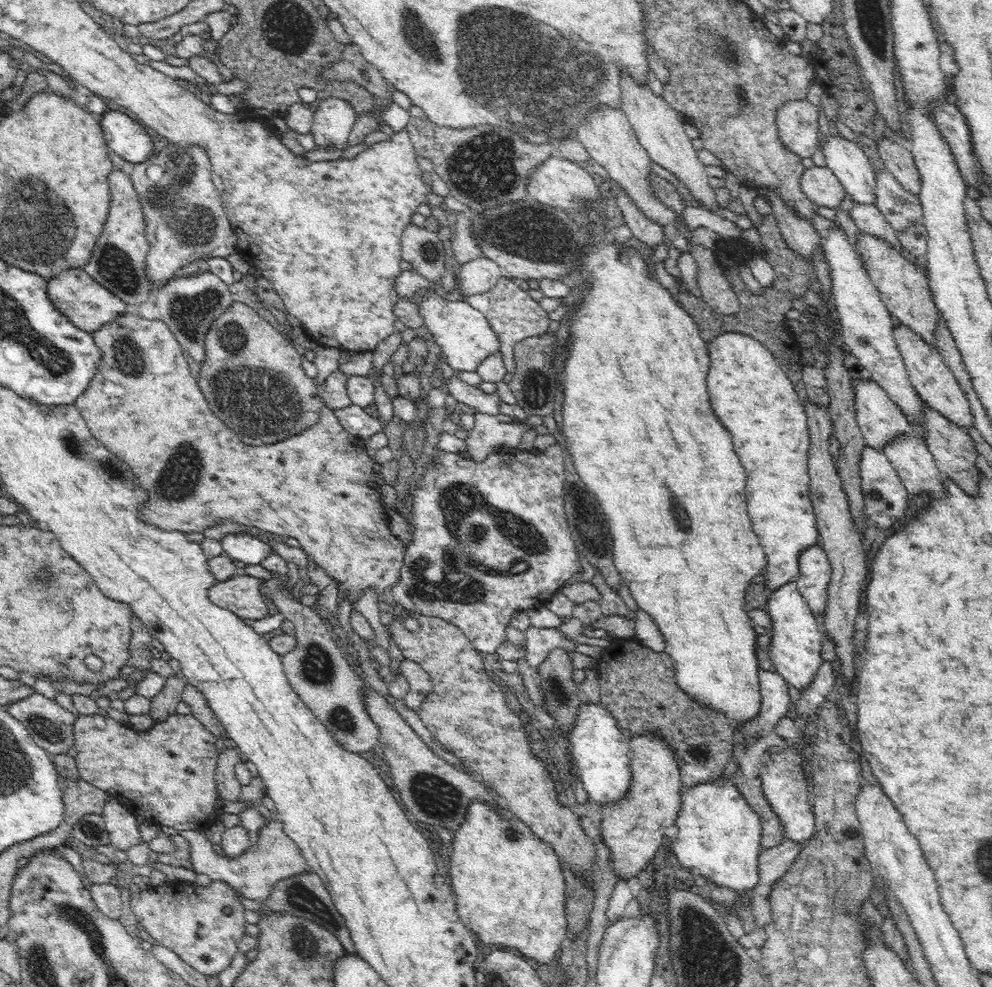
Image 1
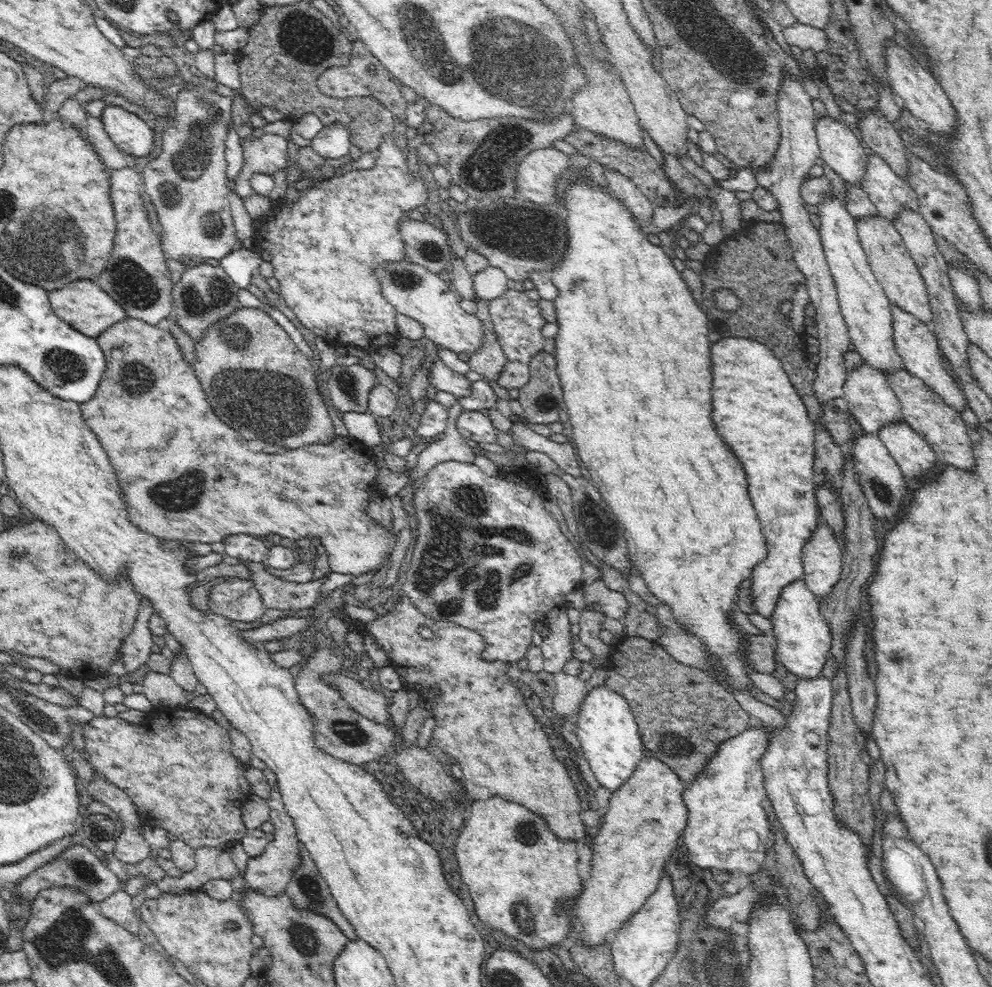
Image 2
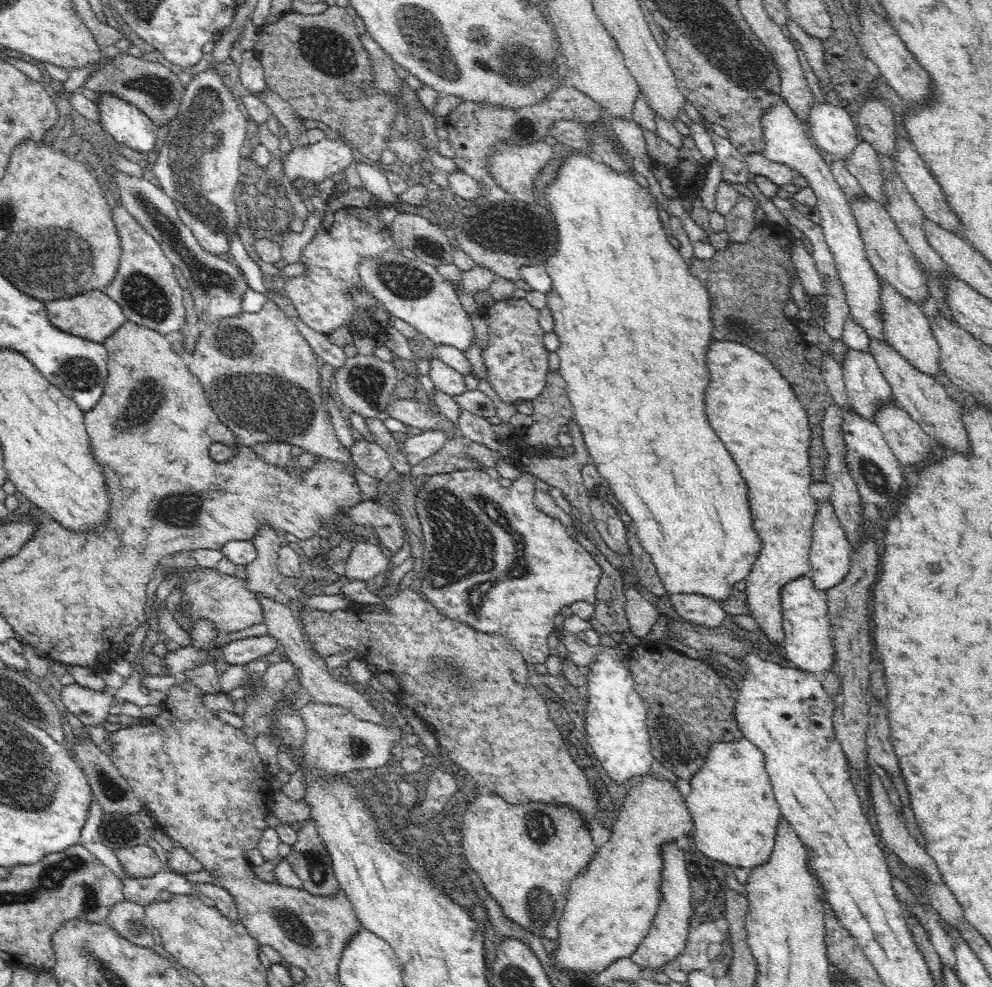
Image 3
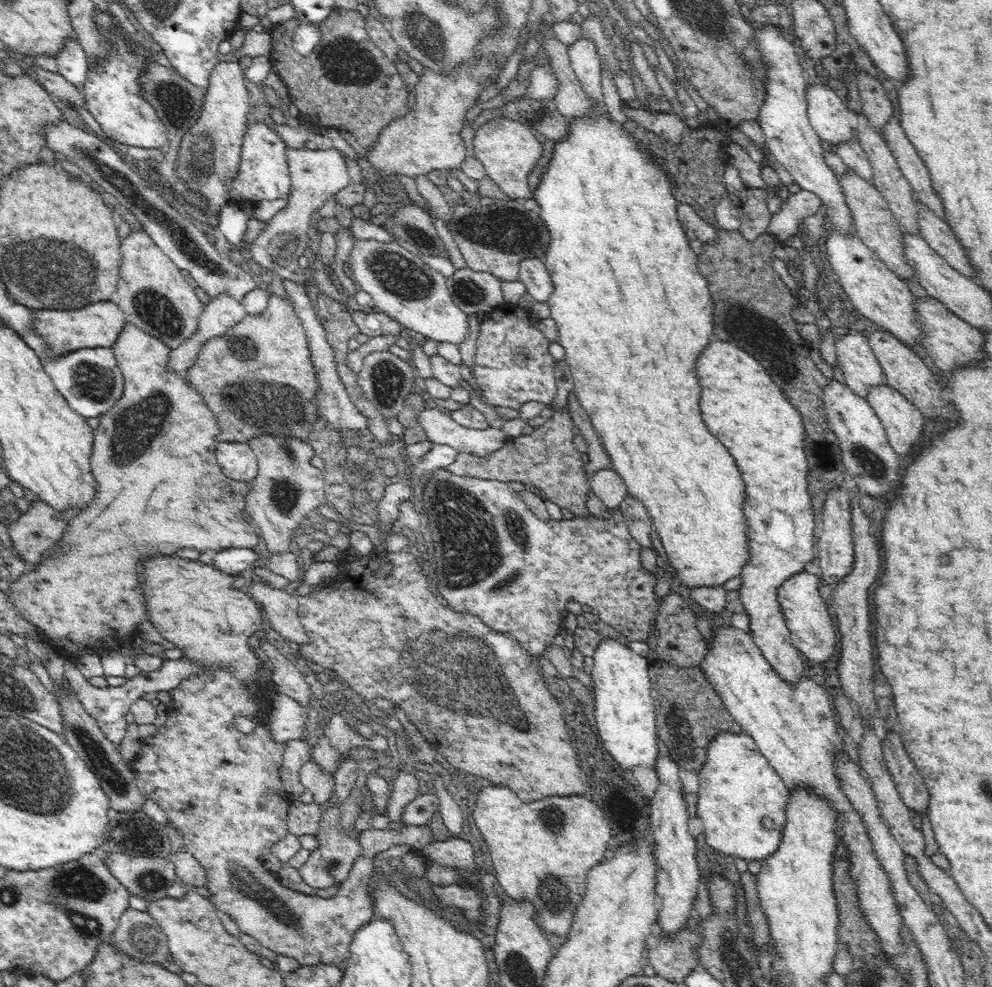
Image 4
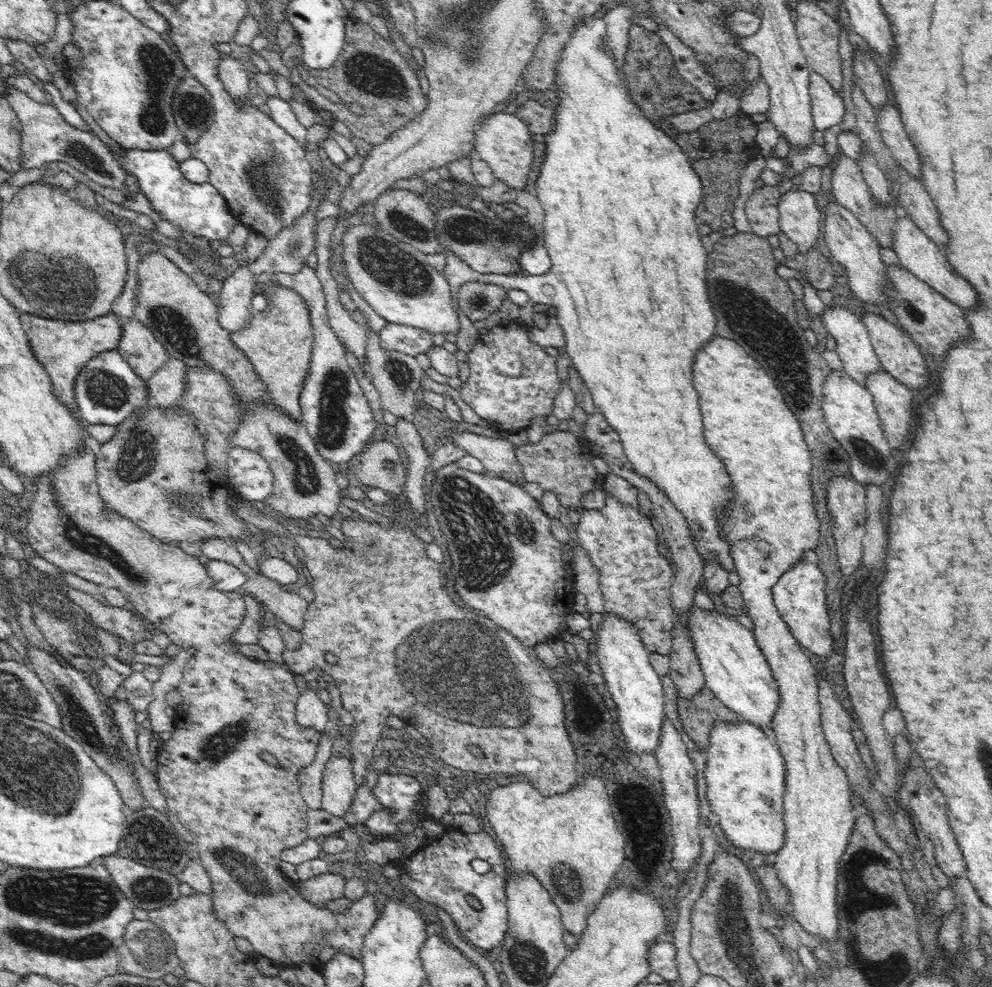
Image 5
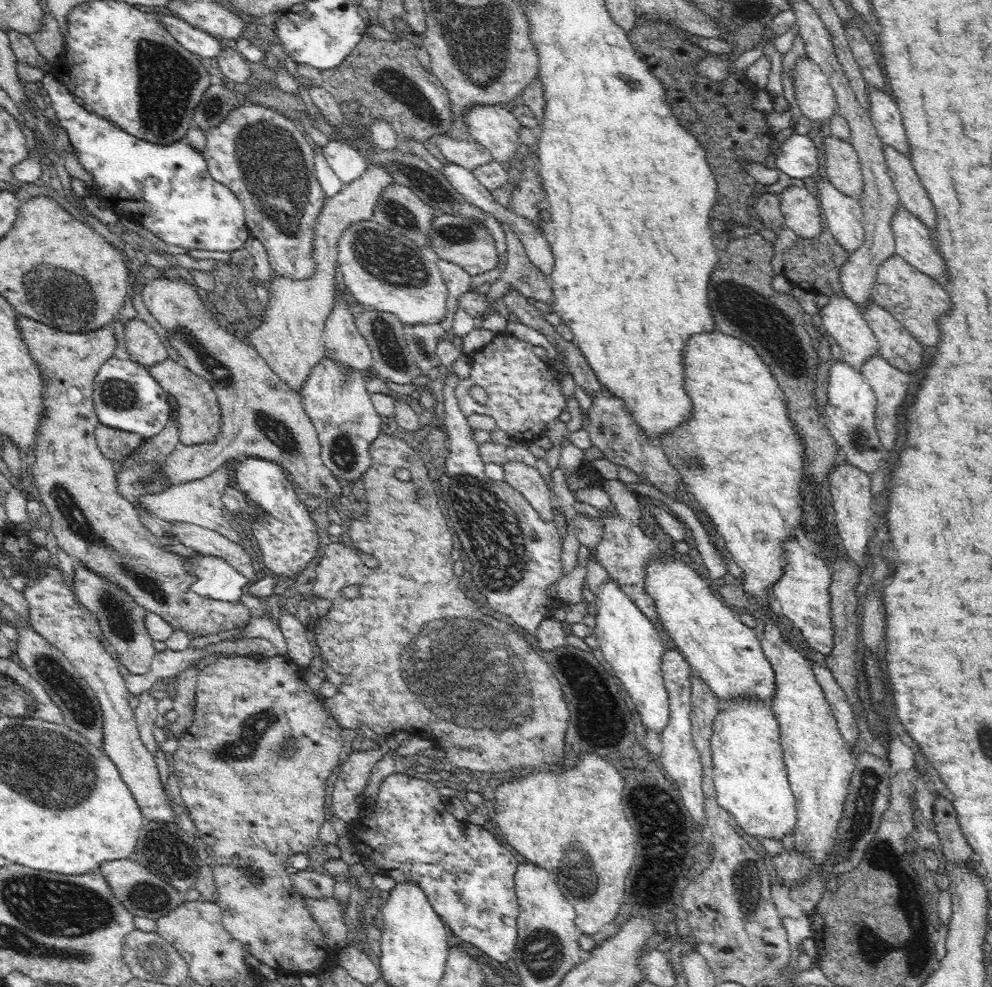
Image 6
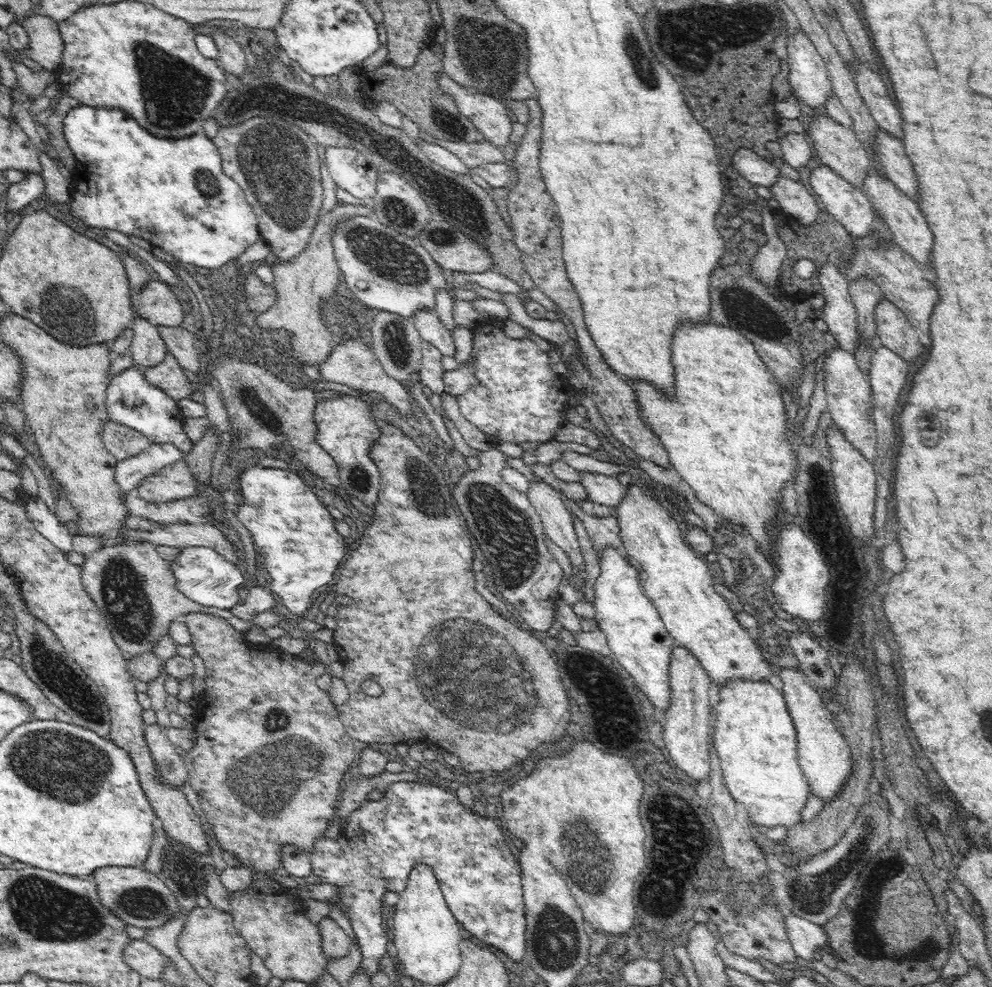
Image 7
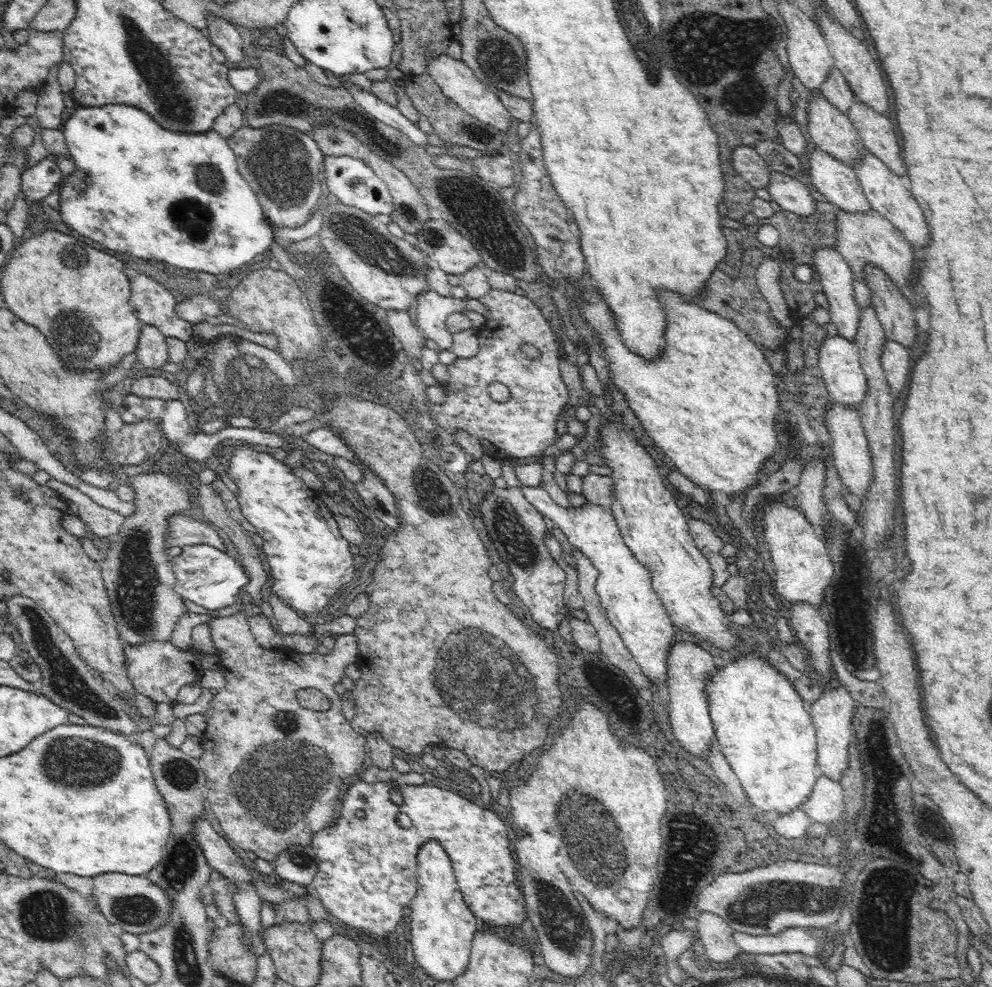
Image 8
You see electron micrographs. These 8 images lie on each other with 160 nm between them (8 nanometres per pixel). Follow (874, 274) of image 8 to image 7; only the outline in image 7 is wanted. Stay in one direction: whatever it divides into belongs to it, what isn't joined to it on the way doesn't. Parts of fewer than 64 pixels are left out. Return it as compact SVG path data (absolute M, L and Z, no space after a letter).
M884 296L880 298L880 302L875 306L875 324L881 346L890 349L908 362L922 354L924 347L920 343L920 339L918 339L917 329L910 324L903 311Z

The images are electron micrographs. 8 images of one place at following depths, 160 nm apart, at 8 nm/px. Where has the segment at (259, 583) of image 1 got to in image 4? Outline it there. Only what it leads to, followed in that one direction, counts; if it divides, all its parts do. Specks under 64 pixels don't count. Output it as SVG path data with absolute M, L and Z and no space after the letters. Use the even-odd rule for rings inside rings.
M155 555L154 558L150 558L146 562L142 562L142 566L138 568L138 574L141 576L142 581L142 597L146 601L146 612L148 620L152 621L157 626L160 634L162 634L164 640L174 644L173 648L180 649L182 659L192 661L194 665L198 665L202 672L200 674L192 674L192 676L184 679L181 684L171 691L172 699L168 705L168 713L166 714L166 722L162 722L162 726L158 726L157 730L154 730L154 734L146 734L146 738L138 738L138 754L134 754L134 758L130 758L130 762L126 762L127 768L130 769L132 780L134 784L140 789L140 792L145 796L146 800L154 801L162 810L164 810L167 820L174 822L174 826L184 834L184 842L188 848L188 852L192 852L194 858L203 866L205 875L207 878L207 890L209 891L209 897L212 904L218 911L221 911L228 917L231 917L232 921L238 924L240 931L256 939L258 944L274 951L277 955L286 956L286 958L294 958L294 961L300 963L300 965L332 965L334 967L344 967L346 961L350 959L350 946L354 934L363 928L366 924L369 924L374 918L374 901L372 901L372 884L373 871L371 862L374 859L367 859L360 857L356 864L352 867L351 873L348 875L346 881L342 882L340 886L340 894L334 896L334 898L323 898L319 896L306 896L306 894L300 894L300 892L294 892L290 888L284 886L278 886L278 875L274 872L266 869L263 865L262 856L266 853L270 853L272 846L274 846L279 840L285 839L286 835L290 834L288 830L287 814L290 810L291 797L284 788L278 769L282 766L283 756L286 750L286 742L276 742L269 732L269 728L265 726L265 722L271 710L271 698L278 694L276 683L273 682L272 668L267 666L262 659L256 657L248 644L248 638L250 636L238 636L238 632L234 632L234 628L230 626L230 620L232 622L238 622L238 618L242 618L244 610L246 614L250 614L250 620L254 616L252 608L254 608L254 602L248 598L248 594L244 592L238 592L232 588L232 577L222 573L212 565L202 564L198 561L181 559L180 557L173 555ZM238 716L245 716L251 718L257 722L257 727L253 734L246 735L241 731L236 730L234 727L234 718Z

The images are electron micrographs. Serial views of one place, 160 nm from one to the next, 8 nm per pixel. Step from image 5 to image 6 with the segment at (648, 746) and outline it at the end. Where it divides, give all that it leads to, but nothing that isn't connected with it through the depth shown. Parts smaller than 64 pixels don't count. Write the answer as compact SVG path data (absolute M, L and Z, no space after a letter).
M609 576L596 592L595 606L597 612L593 634L599 640L599 649L634 700L646 730L660 732L669 721L669 696L661 669L661 658L667 650L662 641L662 633L658 633L655 624Z

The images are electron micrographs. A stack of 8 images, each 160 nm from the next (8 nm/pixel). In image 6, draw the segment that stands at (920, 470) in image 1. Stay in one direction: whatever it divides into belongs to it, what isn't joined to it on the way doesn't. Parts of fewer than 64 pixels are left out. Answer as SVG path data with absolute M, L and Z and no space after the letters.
M880 354L871 357L861 366L877 400L875 426L884 449L891 451L898 434L897 418L900 406L906 400L910 375L892 366Z

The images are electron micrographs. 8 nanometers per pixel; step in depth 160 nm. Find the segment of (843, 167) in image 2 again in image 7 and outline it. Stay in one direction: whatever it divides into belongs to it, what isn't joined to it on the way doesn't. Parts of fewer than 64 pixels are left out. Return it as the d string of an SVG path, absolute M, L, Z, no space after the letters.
M801 28L789 35L787 54L792 92L810 108L825 104L833 94L828 69L818 49Z

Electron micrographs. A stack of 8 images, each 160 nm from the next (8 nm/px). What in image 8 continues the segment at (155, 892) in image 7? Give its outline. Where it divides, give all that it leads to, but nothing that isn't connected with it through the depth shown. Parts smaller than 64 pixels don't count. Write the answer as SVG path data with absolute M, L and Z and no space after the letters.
M106 873L92 877L92 881L99 911L121 932L142 936L161 928L170 917L169 896L145 875Z

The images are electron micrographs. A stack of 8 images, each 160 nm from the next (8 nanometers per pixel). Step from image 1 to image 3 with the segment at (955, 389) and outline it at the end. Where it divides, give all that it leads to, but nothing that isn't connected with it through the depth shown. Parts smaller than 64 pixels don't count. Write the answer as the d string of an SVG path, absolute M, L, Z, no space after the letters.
M878 277L881 286L880 306L882 316L882 329L885 340L902 357L906 358L911 365L930 376L935 376L940 369L938 356L940 347L934 337L929 320L916 302L910 301L902 293L898 293L893 286L889 286L881 277Z

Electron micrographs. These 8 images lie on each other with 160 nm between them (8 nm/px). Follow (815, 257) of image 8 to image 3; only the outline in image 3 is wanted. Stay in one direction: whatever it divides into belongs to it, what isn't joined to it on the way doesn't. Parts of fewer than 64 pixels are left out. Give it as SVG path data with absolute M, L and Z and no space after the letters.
M847 348L844 353L842 361L843 366L843 379L845 382L847 397L851 403L854 411L858 415L862 415L862 418L873 421L873 417L876 415L877 407L884 403L885 400L893 400L893 394L891 386L883 376L883 372L880 370L876 359L869 351L859 351L852 348Z

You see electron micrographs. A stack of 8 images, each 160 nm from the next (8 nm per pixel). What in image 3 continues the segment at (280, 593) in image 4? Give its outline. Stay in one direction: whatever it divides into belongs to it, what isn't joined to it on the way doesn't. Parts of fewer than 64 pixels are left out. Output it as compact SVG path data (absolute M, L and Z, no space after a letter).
M254 593L257 594L263 608L264 627L268 628L268 634L278 640L279 650L287 654L295 667L300 670L300 682L308 689L308 693L310 693L312 699L318 703L322 703L322 705L340 705L346 707L358 720L374 724L381 723L383 720L382 715L372 707L370 699L364 697L353 687L350 687L348 683L342 683L342 679L339 679L339 677L335 677L335 675L328 672L325 659L320 658L316 652L310 649L299 620L296 620L290 607L272 600L272 597L265 594Z

